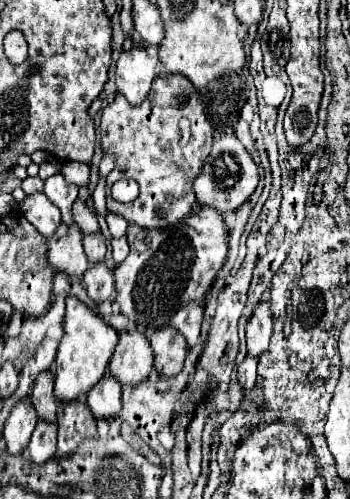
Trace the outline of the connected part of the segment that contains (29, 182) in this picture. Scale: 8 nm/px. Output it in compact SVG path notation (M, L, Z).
M26 177L22 181L22 189L26 195L34 195L34 193L42 193L44 190L44 181L40 177Z

